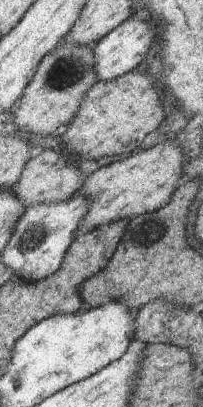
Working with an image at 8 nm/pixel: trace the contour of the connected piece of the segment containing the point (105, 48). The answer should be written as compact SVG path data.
M133 16L101 38L93 55L97 80L107 81L136 69L156 36L156 26Z

